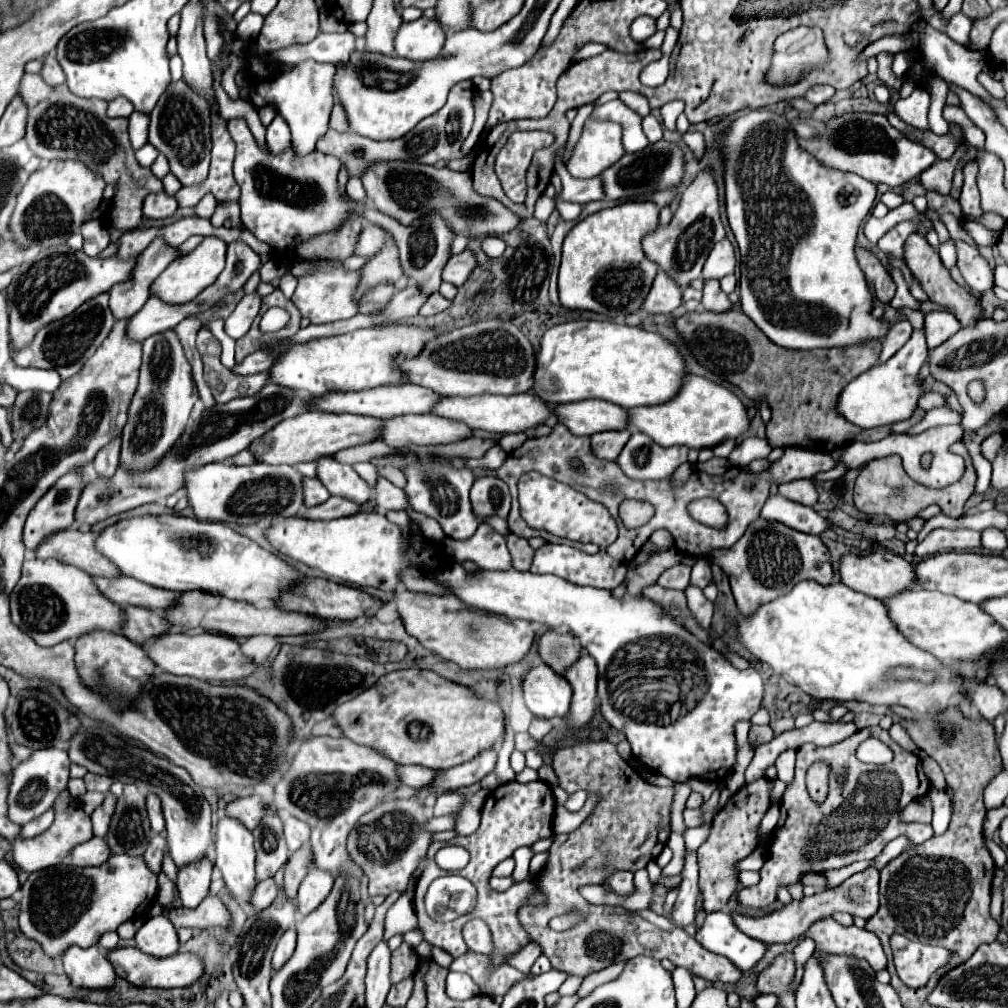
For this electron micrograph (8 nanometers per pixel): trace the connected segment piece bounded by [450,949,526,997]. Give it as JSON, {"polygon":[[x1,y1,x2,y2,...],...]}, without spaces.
{"polygon":[[470,949,452,961,450,971,468,973,472,977,472,981,480,987,480,991,486,995,492,995,492,997,494,995,502,997,514,981,520,981,522,977,526,977,526,975,518,973,518,969,514,969,506,963,500,963,494,967,490,957,470,951]]}

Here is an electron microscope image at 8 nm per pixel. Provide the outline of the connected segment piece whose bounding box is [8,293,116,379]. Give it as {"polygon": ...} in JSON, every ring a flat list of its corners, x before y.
{"polygon":[[100,293,92,299,88,299,84,305,80,305,72,315,42,327,30,345,26,345,22,349,14,349,14,345,10,341,8,343,10,357,18,367,56,369,62,379,70,379,84,367,84,363,90,359,90,355,100,347,104,337,110,333,114,321,116,319,108,307,108,293]]}

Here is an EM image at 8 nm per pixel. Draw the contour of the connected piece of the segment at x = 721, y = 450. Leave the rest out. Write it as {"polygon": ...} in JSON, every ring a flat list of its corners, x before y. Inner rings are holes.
{"polygon":[[728,439,718,444,716,447,714,447,712,449,713,454,715,457,727,458,730,455,730,453,733,451,735,446,736,446,736,441,733,439]]}

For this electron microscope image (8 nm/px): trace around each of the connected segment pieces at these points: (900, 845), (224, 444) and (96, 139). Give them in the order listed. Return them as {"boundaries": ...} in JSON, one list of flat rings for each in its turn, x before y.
{"boundaries":[[[900,835,898,839,894,839,890,845,886,845,884,853,876,859,876,867,878,867,878,869,882,869,888,861,892,861,894,857,898,857,898,855,908,847,908,843,910,843,910,841,908,841,908,837,906,837,906,835]],[[268,383,254,397,242,397,226,405,216,405,210,411,206,409,200,419,188,423,184,435,178,439,178,445,174,445,174,449,162,459,162,465,154,469,154,473,148,473,146,477,126,477,126,473,122,473,122,469,118,467,118,473,110,481,94,479,92,483,88,483,76,505,76,521,86,525,96,525,112,515,130,511,138,505,166,499,184,485,186,471,206,463,220,463,248,449,250,443,256,437,262,437,262,433,266,433,272,425,278,425,280,421,300,415,308,409,310,405,306,403,304,397,300,397,294,389,286,389,276,383]],[[24,73,20,81,20,99,28,107,28,123,26,123,26,143,36,157,42,161,60,161,60,159,78,159,90,171,102,175,106,183,114,183,118,187,114,195,114,209,110,213,108,225,118,229,136,229,142,221,142,203,150,193,164,191,160,179,156,179,150,169,140,169,140,181,132,175,132,145,128,137,128,119,116,117,110,119,106,115,108,103,102,99,82,99,66,85,50,87,36,73]]]}

